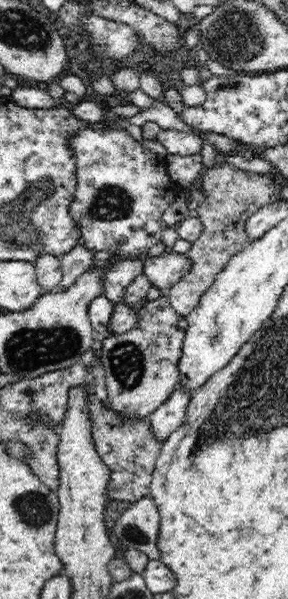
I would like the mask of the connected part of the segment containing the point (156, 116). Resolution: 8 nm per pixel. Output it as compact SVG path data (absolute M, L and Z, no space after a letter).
M154 99L150 108L128 118L131 124L142 126L148 121L157 123L161 129L170 129L174 131L183 131L186 133L199 133L198 130L186 124L179 115L158 99Z

